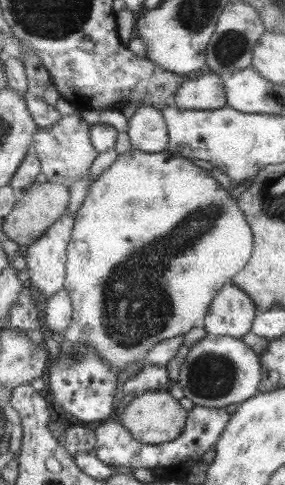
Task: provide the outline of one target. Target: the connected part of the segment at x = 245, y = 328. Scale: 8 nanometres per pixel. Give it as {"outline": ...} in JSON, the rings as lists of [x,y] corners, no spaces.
{"outline":[[[232,282],[223,286],[202,323],[208,334],[239,339],[252,333],[259,311],[255,302]]]}

